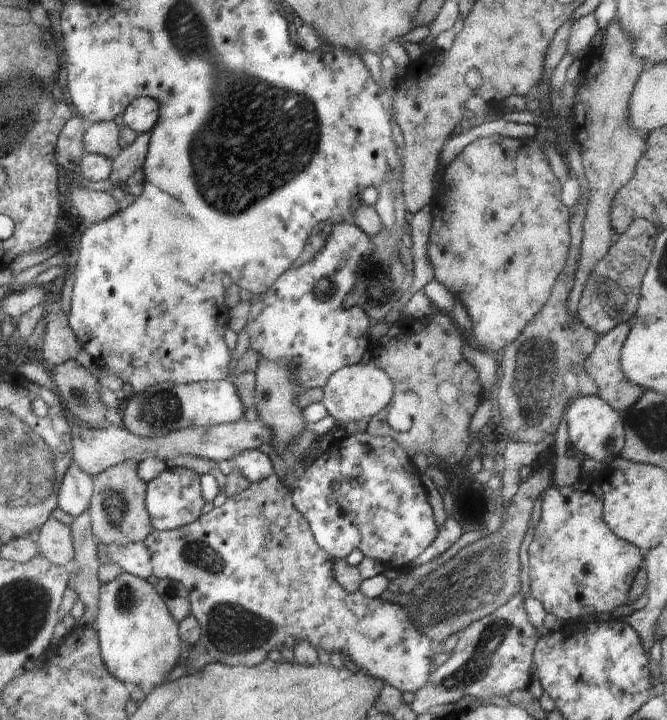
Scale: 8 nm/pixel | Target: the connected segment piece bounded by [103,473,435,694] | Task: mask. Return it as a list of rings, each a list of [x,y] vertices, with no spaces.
[[[276,473],[260,480],[260,482],[252,482],[244,492],[237,494],[231,499],[226,499],[222,506],[214,507],[210,512],[202,515],[200,519],[194,523],[187,524],[185,527],[174,529],[171,531],[159,531],[153,529],[148,538],[123,547],[119,545],[104,545],[104,549],[110,558],[110,562],[119,564],[126,573],[133,574],[137,577],[147,579],[150,575],[156,576],[158,579],[172,579],[180,581],[189,592],[189,601],[191,602],[191,614],[194,615],[201,624],[200,641],[204,644],[205,651],[210,656],[210,662],[222,663],[235,667],[236,665],[256,666],[260,662],[264,662],[266,654],[270,650],[280,650],[280,648],[292,648],[294,644],[298,644],[300,640],[308,640],[308,644],[312,644],[314,648],[324,648],[324,650],[334,650],[341,654],[342,658],[348,658],[350,662],[354,662],[360,671],[368,672],[374,678],[384,680],[386,685],[393,686],[400,690],[401,693],[416,694],[429,683],[428,674],[428,656],[432,656],[432,640],[425,633],[422,633],[411,620],[408,620],[406,607],[383,600],[381,597],[368,598],[364,594],[360,594],[360,590],[355,593],[346,592],[341,584],[338,584],[336,575],[333,572],[332,564],[336,562],[329,552],[326,552],[316,541],[312,529],[309,527],[309,521],[294,508],[292,499],[292,490],[282,485]]]

